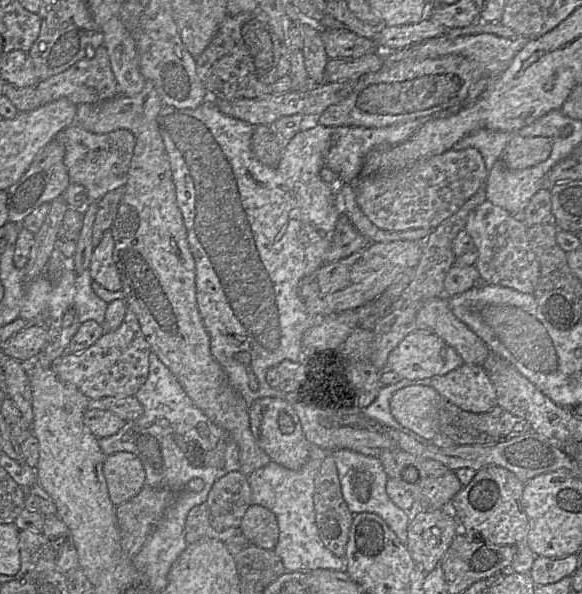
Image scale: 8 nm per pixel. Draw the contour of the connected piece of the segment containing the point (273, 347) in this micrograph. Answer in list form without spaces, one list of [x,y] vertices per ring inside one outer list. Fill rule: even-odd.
[[[206,98],[198,107],[194,109],[177,109],[173,106],[162,106],[161,110],[159,111],[157,121],[170,164],[172,179],[175,185],[176,202],[183,217],[183,222],[187,230],[188,243],[195,260],[196,299],[199,312],[204,326],[210,336],[210,349],[212,355],[227,374],[232,388],[243,397],[249,408],[254,401],[259,398],[286,398],[286,396],[291,396],[281,392],[277,387],[273,388],[269,386],[266,381],[266,373],[270,367],[277,366],[283,360],[290,360],[292,362],[304,361],[304,354],[301,346],[302,335],[307,328],[316,323],[319,318],[323,317],[314,317],[309,313],[303,300],[299,296],[299,284],[304,277],[313,273],[324,264],[324,253],[332,241],[336,224],[341,215],[346,215],[353,226],[359,231],[359,233],[366,237],[370,242],[412,240],[422,243],[431,230],[433,230],[429,228],[411,228],[407,230],[391,231],[379,228],[363,213],[362,209],[359,207],[358,203],[356,202],[356,191],[352,185],[337,186],[336,194],[334,195],[333,187],[321,179],[320,170],[323,167],[328,168],[336,173],[337,178],[341,179],[343,182],[347,184],[355,184],[360,176],[365,156],[371,150],[402,143],[411,137],[411,135],[413,135],[427,121],[437,117],[445,116],[455,110],[456,108],[449,108],[433,115],[386,127],[324,126],[322,124],[315,125],[314,121],[312,120],[314,117],[304,117],[301,124],[301,130],[285,144],[280,162],[277,167],[273,168],[263,164],[254,154],[251,142],[253,134],[252,124],[222,113],[211,99]],[[251,379],[257,379],[258,381],[258,389],[256,391],[252,391],[249,387],[249,382]]]

